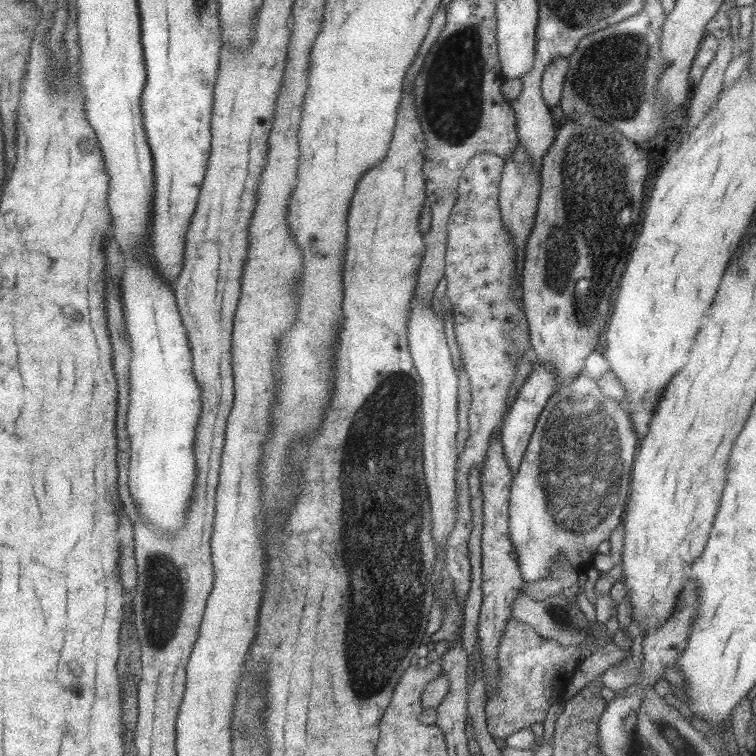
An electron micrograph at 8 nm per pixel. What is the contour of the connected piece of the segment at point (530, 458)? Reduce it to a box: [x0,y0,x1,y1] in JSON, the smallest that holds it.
[509,369,639,582]

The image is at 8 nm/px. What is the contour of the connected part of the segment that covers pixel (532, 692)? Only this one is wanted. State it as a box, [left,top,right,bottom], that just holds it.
[484,616,581,739]

